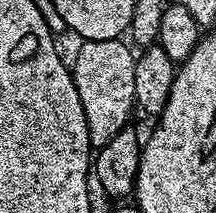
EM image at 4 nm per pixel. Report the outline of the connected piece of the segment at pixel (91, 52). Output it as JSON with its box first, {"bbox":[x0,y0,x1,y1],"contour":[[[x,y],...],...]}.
{"bbox":[70,38,137,148],"contour":[[[120,38],[81,41],[80,47],[76,50],[76,59],[71,59],[70,62],[74,88],[78,88],[82,112],[86,112],[86,128],[90,132],[93,147],[96,148],[118,136],[118,132],[129,125],[131,118],[128,117],[134,113],[136,106],[134,66],[137,55],[133,47],[125,42]]]}

